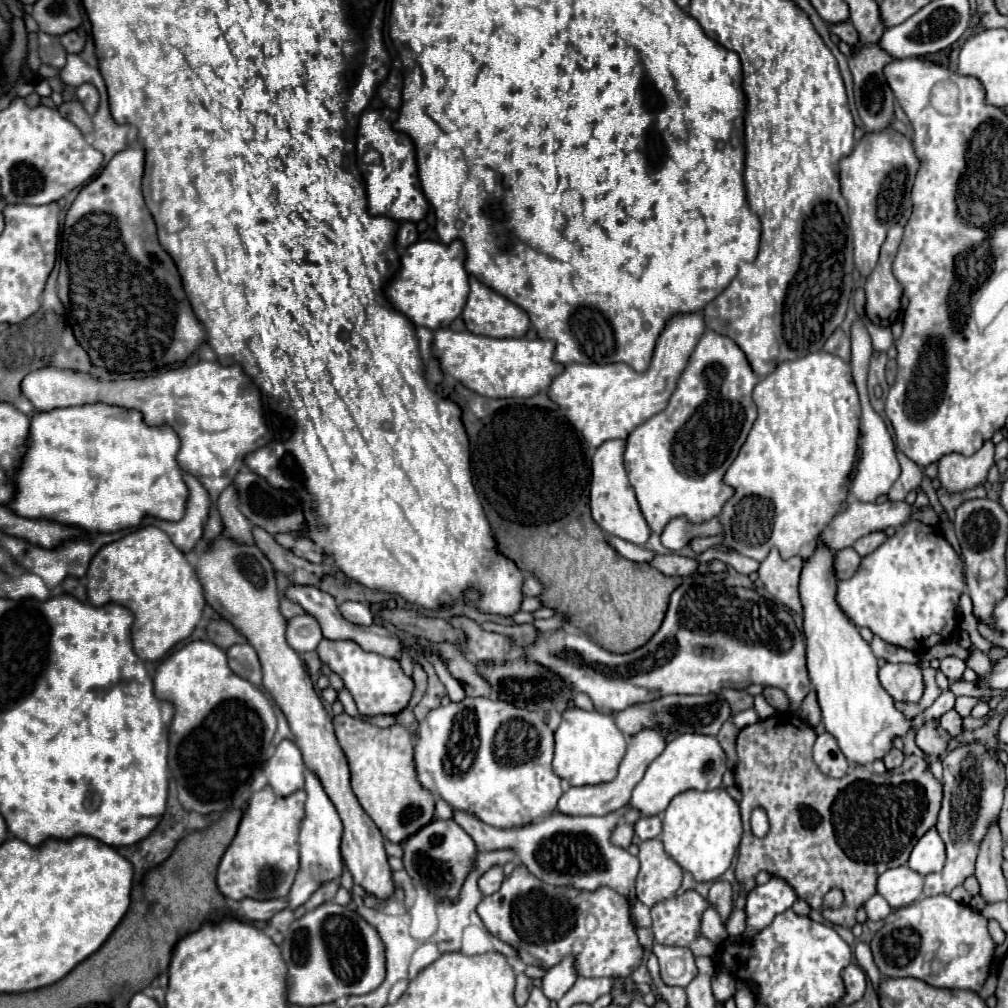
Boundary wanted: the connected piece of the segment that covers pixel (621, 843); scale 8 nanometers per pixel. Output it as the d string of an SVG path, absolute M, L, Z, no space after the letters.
M616 825L614 831L612 831L612 845L616 847L622 847L622 849L628 849L628 845L632 843L632 835L634 835L634 829L632 825Z

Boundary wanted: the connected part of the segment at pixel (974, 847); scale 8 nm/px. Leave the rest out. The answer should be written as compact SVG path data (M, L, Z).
M980 741L958 745L944 759L944 799L938 815L936 829L946 845L946 865L938 873L924 877L924 897L930 895L950 895L950 891L974 875L974 863L982 839L988 827L1000 819L1000 809L1006 789L1004 765L998 761L996 753L990 753Z

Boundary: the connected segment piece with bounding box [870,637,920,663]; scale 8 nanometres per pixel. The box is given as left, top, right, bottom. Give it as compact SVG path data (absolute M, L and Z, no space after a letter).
M874 637L870 641L870 647L872 647L876 657L886 659L888 663L920 663L920 657L914 651L906 651L902 647L894 647L894 645L882 641L880 637Z

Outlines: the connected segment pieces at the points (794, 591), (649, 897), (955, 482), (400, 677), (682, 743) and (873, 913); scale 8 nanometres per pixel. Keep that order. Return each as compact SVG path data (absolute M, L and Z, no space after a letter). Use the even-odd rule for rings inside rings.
M770 551L770 555L762 561L758 573L760 579L776 604L790 607L796 613L802 613L802 603L798 595L798 579L802 569L802 557L782 559L778 551Z
M660 839L640 843L640 873L636 879L636 897L652 907L672 897L682 883L682 867L666 855Z
M986 441L970 457L960 453L944 455L938 461L938 479L948 493L962 493L982 485L992 465L994 465L994 443Z
M322 639L318 645L318 657L324 665L328 665L334 673L340 675L344 681L344 687L354 697L358 711L364 715L380 715L400 713L414 691L414 681L402 673L402 667L396 659L382 659L382 655L374 655L368 651L362 651L356 643L350 641L328 641Z
M680 735L672 739L664 753L656 757L650 767L646 769L644 779L636 785L632 791L630 807L638 809L642 815L658 815L662 813L672 797L676 797L682 791L688 789L698 789L698 791L708 791L708 789L718 789L722 785L722 775L726 773L726 753L722 751L720 743L712 735Z
M878 893L872 895L872 897L866 901L864 909L866 909L866 913L868 913L868 919L872 919L872 921L882 921L882 919L888 917L888 913L892 911L890 905L888 905L888 901L886 901L882 895L878 895Z

